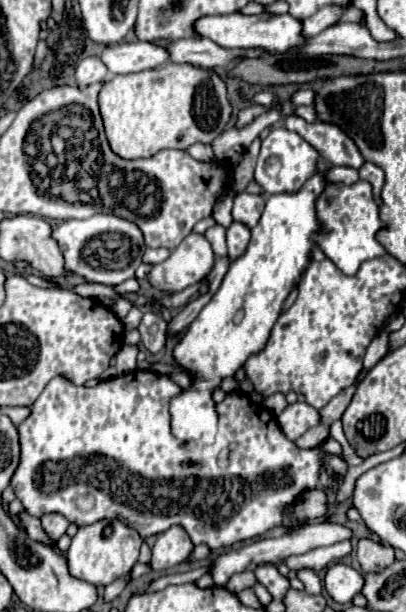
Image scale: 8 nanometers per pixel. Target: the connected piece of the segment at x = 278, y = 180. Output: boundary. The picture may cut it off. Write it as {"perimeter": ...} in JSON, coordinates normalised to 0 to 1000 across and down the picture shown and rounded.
{"perimeter":[[[677,209],[663,216],[663,222],[643,232],[643,248],[628,271],[628,297],[658,314],[658,317],[687,317],[687,314],[722,314],[722,307],[741,307],[741,301],[761,291],[761,281],[771,281],[771,268],[781,268],[791,255],[741,229],[727,216],[712,216],[707,209]]]}

